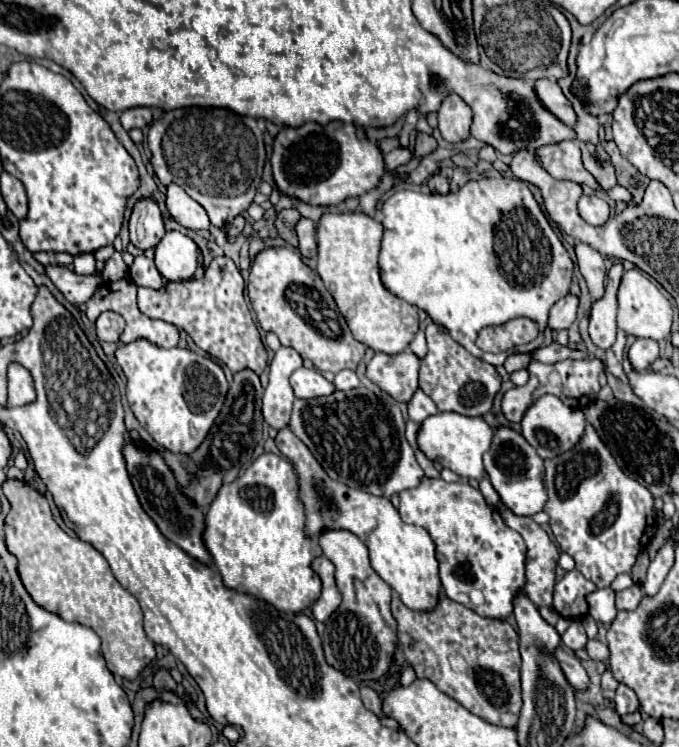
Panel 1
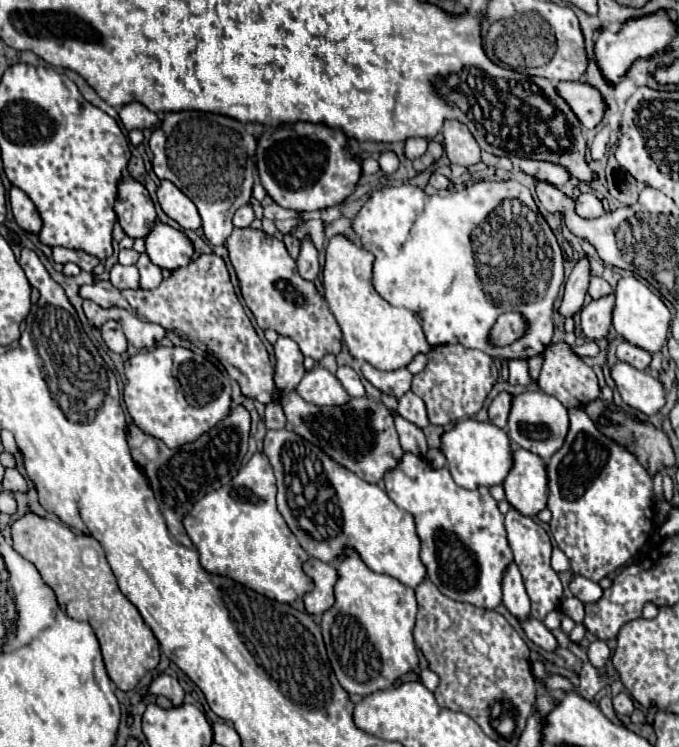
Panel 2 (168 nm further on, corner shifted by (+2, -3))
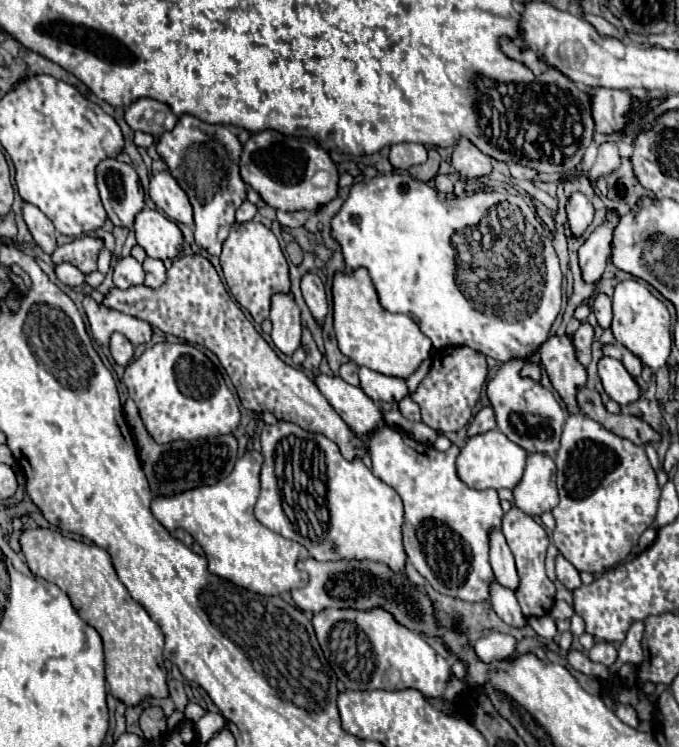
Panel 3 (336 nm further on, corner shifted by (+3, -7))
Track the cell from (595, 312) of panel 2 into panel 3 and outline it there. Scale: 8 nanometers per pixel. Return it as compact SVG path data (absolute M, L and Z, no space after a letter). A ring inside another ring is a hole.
M583 322L579 326L579 330L575 332L573 342L575 342L575 348L577 348L577 358L583 366L587 366L589 360L591 360L591 342L593 342L593 338L595 338L595 328L589 322Z

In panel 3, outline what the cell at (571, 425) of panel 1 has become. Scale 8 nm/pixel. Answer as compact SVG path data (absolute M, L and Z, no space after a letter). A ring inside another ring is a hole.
M521 360L505 362L499 368L497 376L487 384L487 396L495 410L497 426L505 436L509 436L509 440L519 444L523 450L541 452L553 458L559 448L559 438L567 414L547 388L543 388L539 382L533 382L531 378L521 378L521 366Z

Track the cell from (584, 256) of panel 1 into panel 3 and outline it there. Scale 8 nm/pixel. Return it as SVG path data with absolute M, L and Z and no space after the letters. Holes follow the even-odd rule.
M597 292L593 296L593 312L597 316L599 326L609 328L611 326L611 298L603 292Z

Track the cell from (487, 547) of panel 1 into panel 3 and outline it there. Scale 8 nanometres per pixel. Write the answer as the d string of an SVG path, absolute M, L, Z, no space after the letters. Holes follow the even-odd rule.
M385 426L369 442L369 456L373 462L373 474L389 484L403 500L405 506L405 524L403 524L403 542L409 562L417 572L441 594L461 598L467 602L489 600L489 586L495 582L493 570L489 566L489 532L501 530L503 510L497 498L497 490L473 490L457 478L455 458L459 448L451 446L445 452L435 450L431 444L417 444L405 432Z

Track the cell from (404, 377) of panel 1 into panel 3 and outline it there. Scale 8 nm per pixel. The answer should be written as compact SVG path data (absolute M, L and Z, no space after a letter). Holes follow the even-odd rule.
M363 366L359 370L359 380L361 380L361 390L375 402L399 402L405 396L409 396L407 382L403 378L383 376Z

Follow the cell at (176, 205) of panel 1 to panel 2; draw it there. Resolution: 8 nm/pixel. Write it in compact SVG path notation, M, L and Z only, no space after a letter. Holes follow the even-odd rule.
M170 180L160 182L156 196L158 196L162 210L172 220L176 220L182 228L198 230L202 226L202 220L200 220L200 214L198 214L194 202L186 194L182 194Z

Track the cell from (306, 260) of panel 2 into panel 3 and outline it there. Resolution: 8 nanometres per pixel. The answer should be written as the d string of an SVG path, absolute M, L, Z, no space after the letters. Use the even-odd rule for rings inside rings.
M305 272L301 280L301 292L307 306L311 308L311 314L323 324L323 318L327 314L327 298L325 298L321 278L315 272Z

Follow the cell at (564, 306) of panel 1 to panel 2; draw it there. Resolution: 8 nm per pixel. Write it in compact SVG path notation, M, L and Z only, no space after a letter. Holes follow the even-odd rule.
M580 258L566 282L566 292L564 292L564 300L560 306L560 314L564 318L572 316L576 310L582 308L584 304L584 296L590 284L590 260L588 258Z

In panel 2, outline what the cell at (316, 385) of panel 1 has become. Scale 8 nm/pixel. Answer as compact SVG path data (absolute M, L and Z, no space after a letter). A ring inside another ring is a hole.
M320 366L312 372L306 372L296 390L306 402L312 402L316 406L342 406L350 400L340 380Z

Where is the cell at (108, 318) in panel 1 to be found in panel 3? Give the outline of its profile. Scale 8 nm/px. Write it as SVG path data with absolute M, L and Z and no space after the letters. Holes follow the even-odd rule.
M115 332L111 336L111 342L109 342L109 348L111 348L111 356L117 364L121 366L127 366L129 360L133 358L133 344L119 332Z

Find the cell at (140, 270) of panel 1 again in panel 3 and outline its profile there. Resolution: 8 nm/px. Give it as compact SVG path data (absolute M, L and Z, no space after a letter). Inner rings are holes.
M147 256L143 262L143 270L145 270L145 286L159 288L165 282L165 266L161 260L153 260Z

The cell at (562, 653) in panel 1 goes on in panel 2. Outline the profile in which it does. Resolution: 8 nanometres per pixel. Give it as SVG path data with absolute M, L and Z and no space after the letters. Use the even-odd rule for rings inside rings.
M528 618L528 620L520 620L520 626L522 630L526 632L526 636L538 644L540 648L544 650L554 650L558 644L556 644L556 638L552 636L552 632L540 622L540 620L534 620L534 618Z

